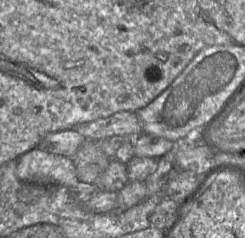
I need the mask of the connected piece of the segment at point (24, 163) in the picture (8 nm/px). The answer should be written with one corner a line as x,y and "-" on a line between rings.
38,147
17,159
16,175
24,182
63,185
67,188
79,182
71,157
52,154

